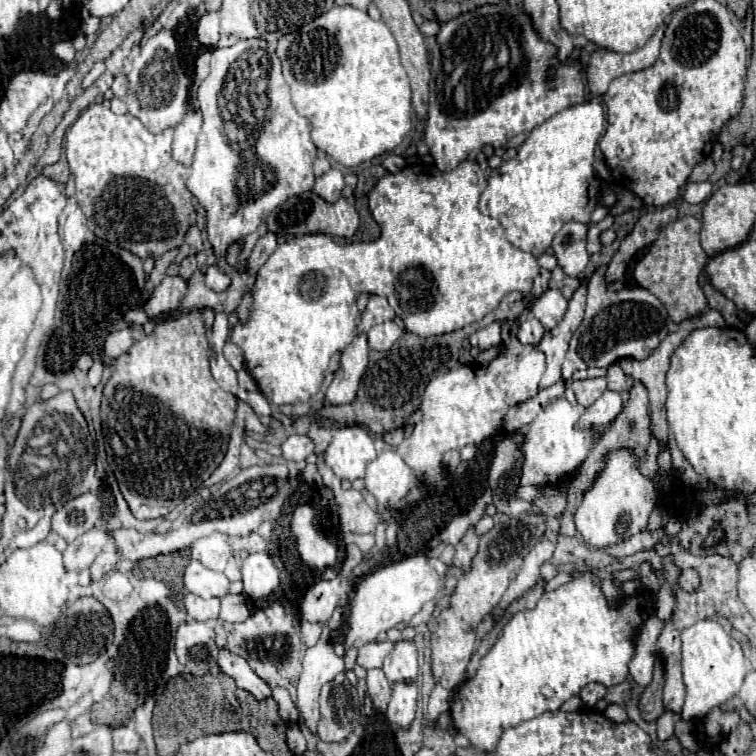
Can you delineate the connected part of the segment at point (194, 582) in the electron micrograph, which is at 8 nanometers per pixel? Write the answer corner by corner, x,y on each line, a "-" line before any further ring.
191,560
185,568
185,588
203,598
223,598
229,592
229,580
223,574
205,568
201,562

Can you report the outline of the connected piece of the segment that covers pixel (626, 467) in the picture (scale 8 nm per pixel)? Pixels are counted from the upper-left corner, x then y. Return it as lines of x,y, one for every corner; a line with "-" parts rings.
615,450
607,458
605,470
597,474
593,488
583,496
575,512
575,526
579,536
583,538
585,546
591,550
599,550
605,546
615,546
639,534
647,528
647,520
655,508
655,486
647,480
635,462
631,450

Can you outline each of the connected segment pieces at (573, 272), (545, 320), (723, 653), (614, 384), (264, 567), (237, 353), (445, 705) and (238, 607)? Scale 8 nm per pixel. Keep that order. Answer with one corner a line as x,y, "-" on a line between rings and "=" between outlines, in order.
567,222
561,232
553,238
553,250
555,250
555,258
559,262
559,266
563,268
563,272
571,278
579,278
583,274
583,270
589,264
589,254
585,250
587,244
587,226
581,222
=
549,288
533,306
531,306
531,314
547,328
555,328
567,314
567,300
563,298
561,290
=
713,618
685,628
680,639
682,678
687,686
687,698
681,716
683,720
701,720
711,708
723,706
725,700
737,694
745,674
753,670
753,666
749,660
745,660
739,642
735,642
731,634
=
609,366
607,368
607,388
609,390
617,390
617,392
627,392
631,386
631,378
617,366
=
261,552
259,556
251,556
245,560
245,594
251,600
261,600
261,596
269,596
279,586
279,570
275,568
271,556
=
227,342
223,348
223,354
227,358
227,362
233,366
233,370
243,370
245,368
245,356
243,350
239,346
235,346
233,342
=
435,686
431,698
429,698
429,704
427,704
427,716
429,720
435,724
437,722
437,716
441,712
447,712
449,710
449,698
451,698
451,692
445,690
443,686
=
227,594
221,600
221,614
219,614
219,618
223,622
243,622
243,620
247,620
249,618
249,608
245,604
245,598

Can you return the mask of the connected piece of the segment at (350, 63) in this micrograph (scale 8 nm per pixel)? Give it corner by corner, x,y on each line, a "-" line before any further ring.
333,2
333,8
325,14
321,14
319,18
315,18
313,22
305,24
301,30
297,32
291,32
291,34
285,34
279,38
279,46
277,46
277,56
281,58
283,62
283,76
287,80
287,84
291,86
291,100
297,108
297,112
305,118
309,118
313,130
311,130
311,140
313,144
323,150
327,156
331,156
333,160
337,160
341,166
357,166
365,160
371,160
383,152
389,152
393,150
395,146
399,146
403,142
403,138
407,136
407,132
411,130
411,106
412,106
412,90
409,88
409,78
407,78
407,72
401,64
401,58
399,58
399,48
397,48
397,40
393,38
389,26
383,22
383,20
373,20
367,12
359,10
359,8
353,8
353,6
339,6

